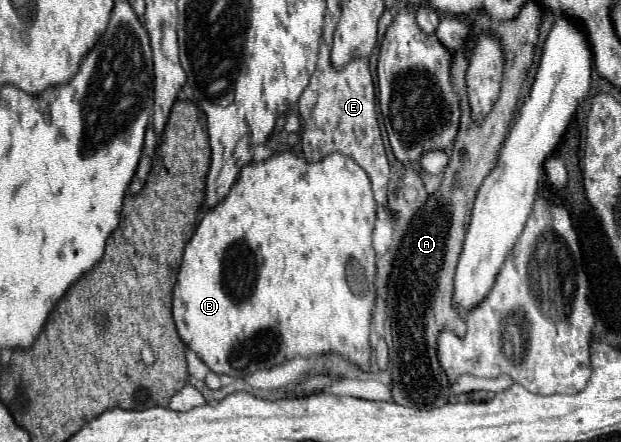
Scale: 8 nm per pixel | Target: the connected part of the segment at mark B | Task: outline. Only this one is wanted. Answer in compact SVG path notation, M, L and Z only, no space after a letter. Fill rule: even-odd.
M285 152L285 154L273 154L265 162L243 166L239 180L231 188L229 196L203 216L193 238L185 246L183 262L181 262L181 268L177 274L177 282L173 286L173 318L175 318L181 340L185 342L185 346L189 350L193 350L197 356L201 356L201 360L205 360L205 364L211 368L211 372L227 374L233 378L245 378L257 370L279 366L287 358L293 358L293 356L325 354L331 350L345 356L359 368L367 370L369 358L371 358L369 324L371 324L371 306L375 302L375 294L371 292L371 288L365 286L365 272L367 272L367 278L375 278L375 250L371 246L373 224L375 224L375 200L373 200L369 178L359 164L355 164L351 158L347 158L343 154L329 154L319 162L307 164L305 158L291 156L289 152ZM351 260L357 260L363 266L359 272L363 276L357 280L359 284L347 282L347 266Z

